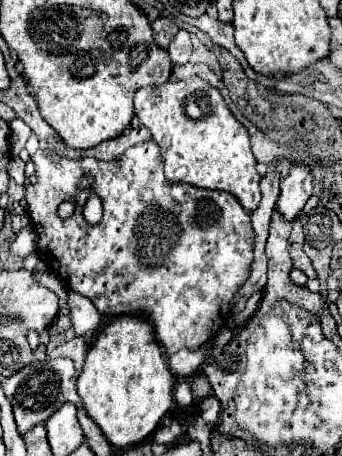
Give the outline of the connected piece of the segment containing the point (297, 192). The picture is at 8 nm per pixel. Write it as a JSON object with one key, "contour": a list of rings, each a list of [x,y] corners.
{"contour":[[[293,164],[289,174],[281,180],[281,194],[277,200],[277,208],[287,220],[295,220],[311,194],[313,194],[311,168],[305,164]]]}

